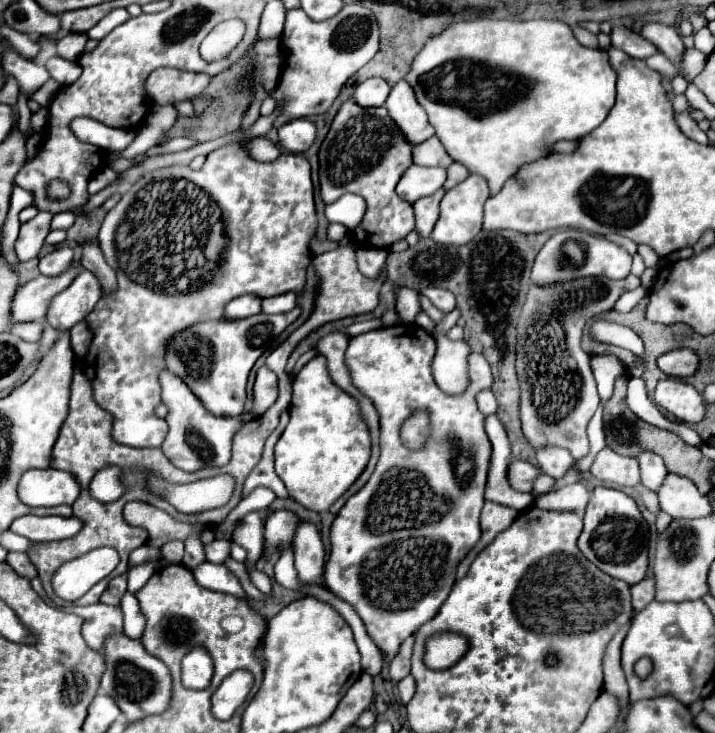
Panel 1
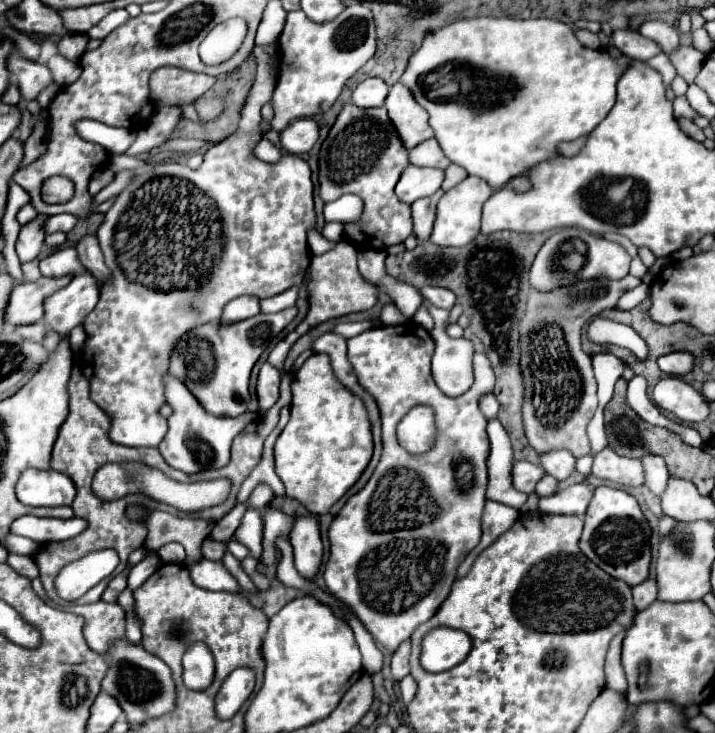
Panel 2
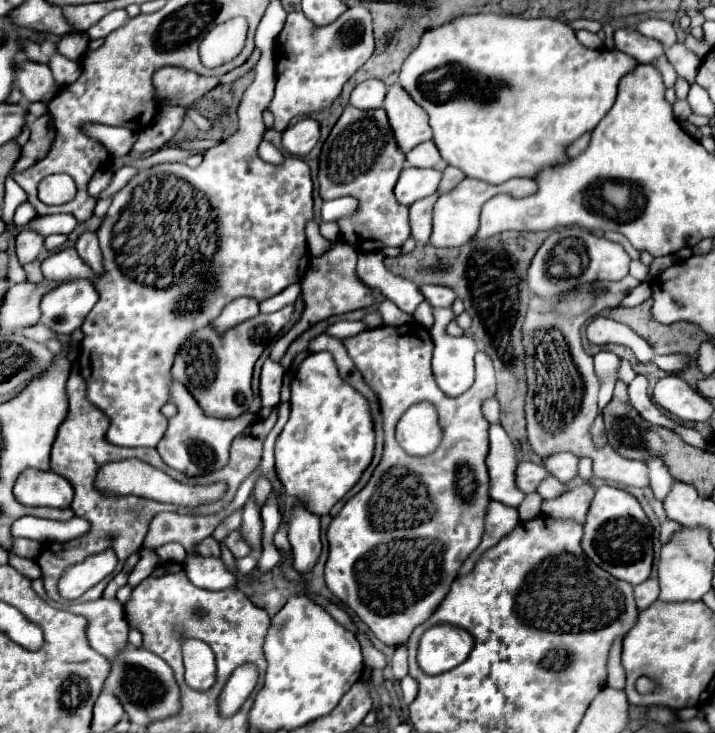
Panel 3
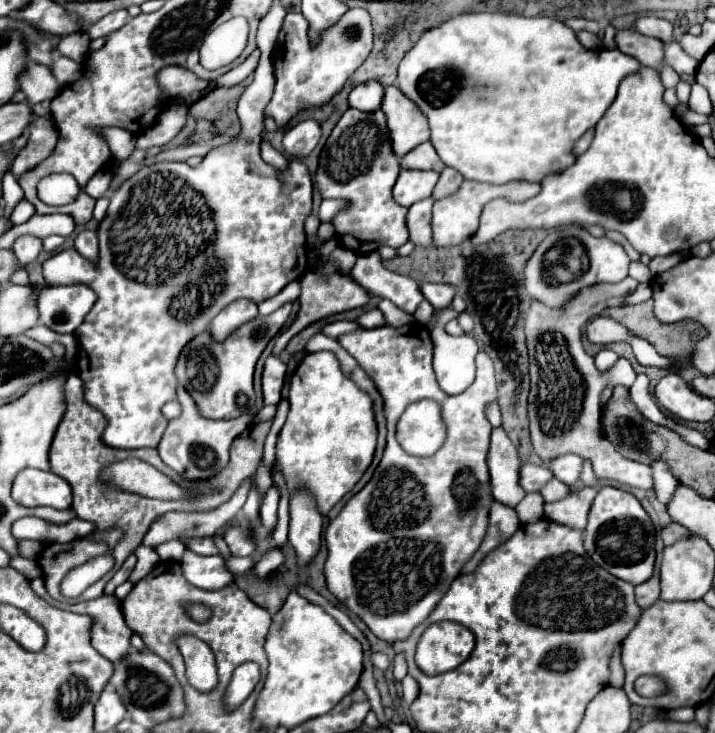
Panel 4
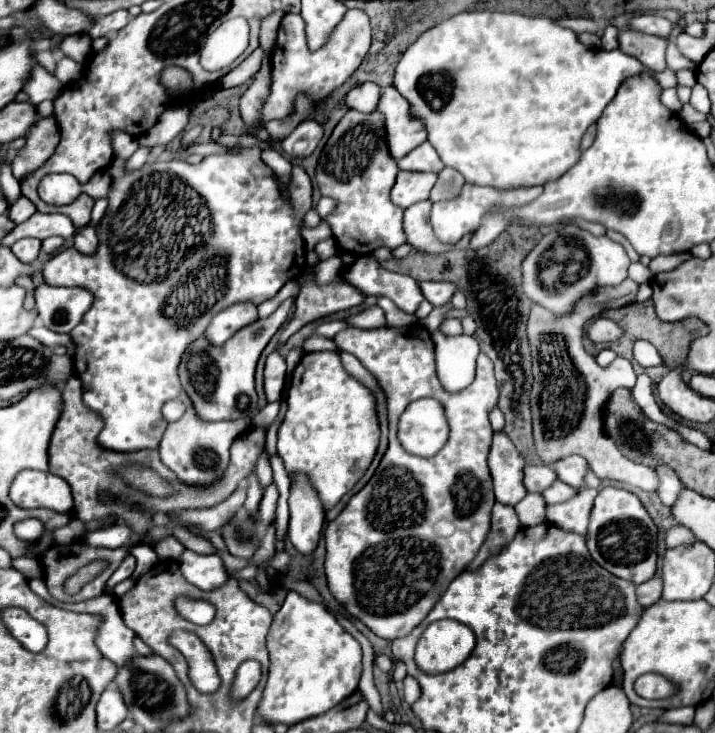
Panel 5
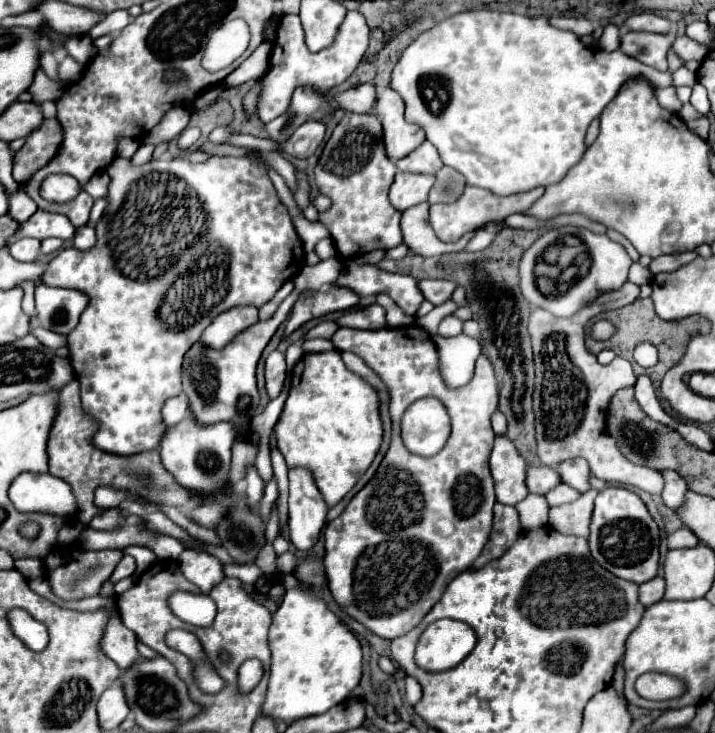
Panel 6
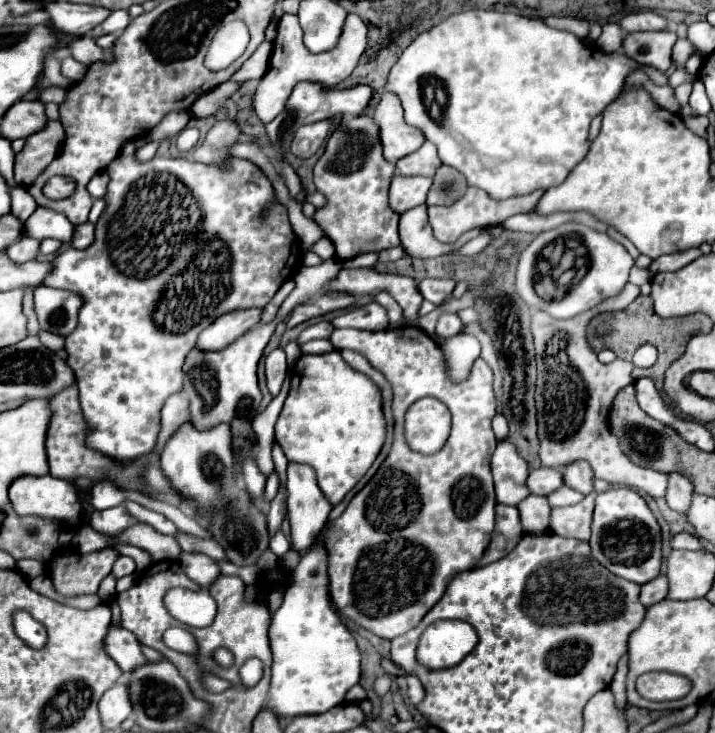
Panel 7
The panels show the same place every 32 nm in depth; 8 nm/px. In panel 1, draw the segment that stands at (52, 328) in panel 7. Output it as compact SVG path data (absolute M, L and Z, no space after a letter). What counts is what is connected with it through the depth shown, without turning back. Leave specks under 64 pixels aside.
M82 270L66 290L50 300L46 322L58 332L66 332L94 310L100 296L102 288L98 278L92 272Z

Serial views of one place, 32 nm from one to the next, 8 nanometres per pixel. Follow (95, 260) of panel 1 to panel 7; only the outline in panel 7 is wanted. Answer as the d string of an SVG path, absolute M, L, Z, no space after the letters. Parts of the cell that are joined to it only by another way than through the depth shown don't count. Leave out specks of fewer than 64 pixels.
M84 222L74 226L74 236L72 236L72 248L88 248L94 242L94 224L92 222Z

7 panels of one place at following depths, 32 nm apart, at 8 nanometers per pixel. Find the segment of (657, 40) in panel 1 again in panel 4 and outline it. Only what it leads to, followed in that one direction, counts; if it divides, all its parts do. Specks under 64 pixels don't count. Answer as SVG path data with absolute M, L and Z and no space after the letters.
M656 16L638 18L634 22L634 30L638 30L640 34L646 34L646 36L660 38L666 44L670 44L672 38L674 38L674 24L664 20L664 18L656 18Z

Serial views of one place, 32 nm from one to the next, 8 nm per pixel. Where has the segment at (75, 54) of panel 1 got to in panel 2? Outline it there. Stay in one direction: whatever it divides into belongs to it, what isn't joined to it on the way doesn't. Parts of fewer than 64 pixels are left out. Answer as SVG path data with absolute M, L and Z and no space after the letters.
M64 34L58 42L58 54L66 56L68 60L80 60L86 52L88 36L86 34Z

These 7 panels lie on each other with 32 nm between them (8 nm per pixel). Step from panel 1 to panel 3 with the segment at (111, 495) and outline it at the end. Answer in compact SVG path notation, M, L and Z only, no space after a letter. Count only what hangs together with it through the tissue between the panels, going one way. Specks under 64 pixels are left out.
M120 460L120 462L110 462L106 466L100 468L98 476L96 476L96 488L102 492L114 492L114 494L136 494L136 496L144 496L144 498L152 498L158 502L176 502L180 506L196 506L202 502L210 502L216 500L224 494L224 486L222 484L210 484L210 486L184 486L176 480L172 480L168 474L164 474L162 470L142 462L142 460Z

